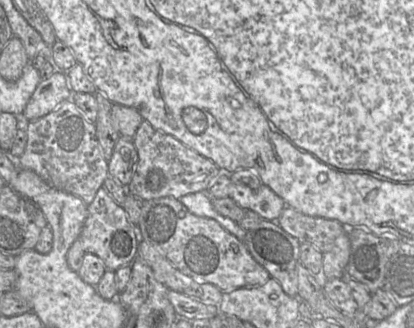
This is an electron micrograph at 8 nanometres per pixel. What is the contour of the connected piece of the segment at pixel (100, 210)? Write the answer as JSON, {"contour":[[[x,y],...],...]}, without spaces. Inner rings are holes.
{"contour":[[[104,187],[97,191],[93,201],[87,207],[87,217],[79,239],[85,251],[98,256],[111,271],[130,266],[138,254],[141,241],[136,226],[130,222],[122,205],[118,204]]]}

